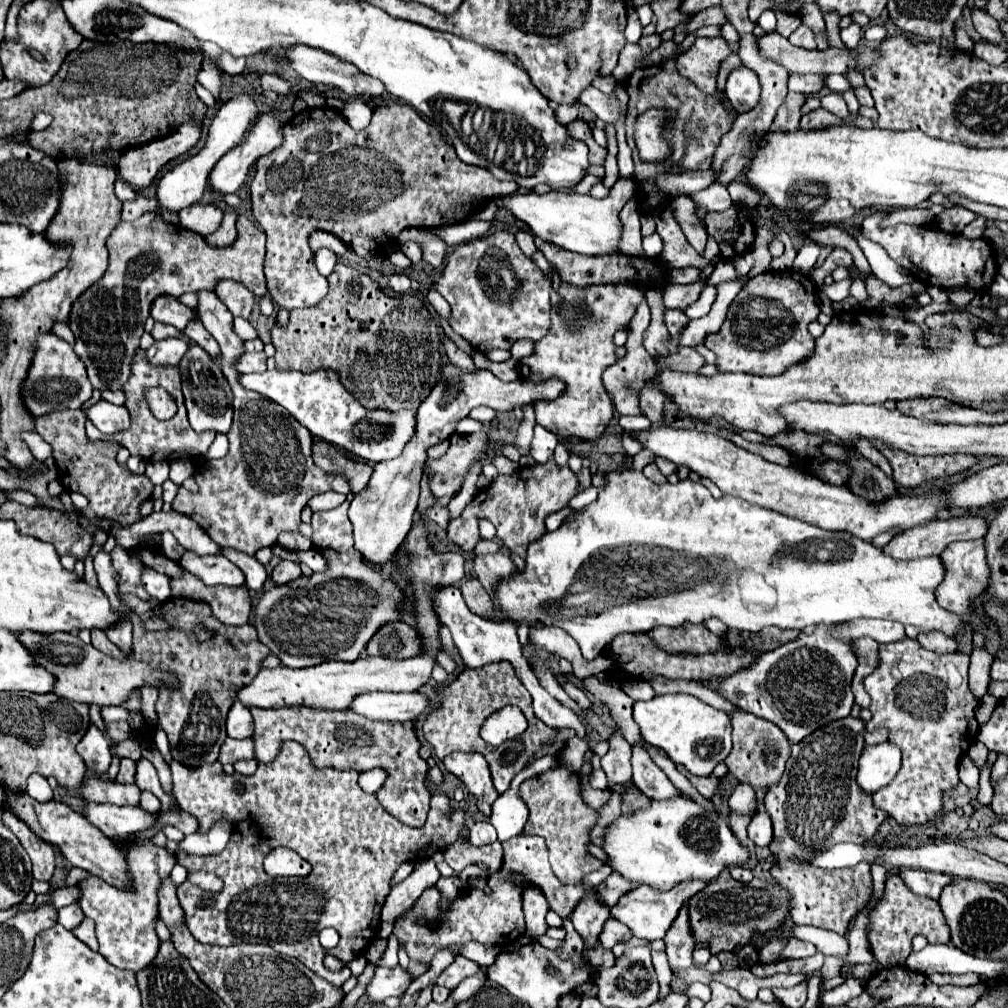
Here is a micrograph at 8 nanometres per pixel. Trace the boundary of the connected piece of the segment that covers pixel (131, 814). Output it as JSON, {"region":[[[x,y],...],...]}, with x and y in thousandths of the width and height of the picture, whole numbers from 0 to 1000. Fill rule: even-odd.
{"region":[[[84,799],[84,811],[106,830],[140,826],[156,816],[156,807],[148,807],[140,799]]]}

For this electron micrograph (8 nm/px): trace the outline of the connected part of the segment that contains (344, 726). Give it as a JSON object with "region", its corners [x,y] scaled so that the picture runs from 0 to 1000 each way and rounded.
{"region":[[[281,701],[281,703],[247,703],[253,715],[251,723],[251,751],[255,755],[269,755],[277,745],[277,739],[287,733],[301,739],[314,763],[352,763],[356,767],[378,761],[384,765],[382,777],[372,787],[378,801],[402,818],[416,820],[426,807],[428,787],[422,779],[424,757],[416,751],[416,733],[410,715],[370,715],[348,713],[348,705],[313,705],[307,701]]]}

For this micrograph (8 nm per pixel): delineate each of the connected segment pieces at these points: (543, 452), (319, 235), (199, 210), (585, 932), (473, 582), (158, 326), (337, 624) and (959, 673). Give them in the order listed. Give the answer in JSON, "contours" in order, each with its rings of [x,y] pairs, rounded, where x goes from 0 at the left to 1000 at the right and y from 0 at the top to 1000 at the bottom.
{"contours":[[[[531,426],[529,438],[527,438],[527,453],[533,459],[541,459],[549,451],[549,445],[554,439],[553,432],[543,430],[543,426]]],[[[320,229],[312,230],[308,234],[307,243],[309,243],[311,250],[317,246],[325,246],[334,254],[340,254],[344,250],[344,247],[338,238]]],[[[189,203],[178,209],[180,225],[201,235],[216,227],[219,215],[221,215],[221,209],[213,203]]],[[[574,898],[574,902],[566,906],[566,916],[570,924],[576,928],[580,941],[590,939],[594,926],[598,924],[598,916],[602,912],[602,902],[598,902],[596,898]]],[[[463,568],[465,572],[459,576],[457,580],[457,588],[461,592],[461,598],[467,606],[475,608],[477,612],[483,612],[487,616],[493,616],[495,612],[487,612],[487,604],[491,604],[491,600],[487,600],[487,592],[485,588],[479,584],[479,580],[473,576],[473,572],[469,568]]],[[[154,320],[150,332],[154,337],[162,337],[164,334],[172,334],[172,332],[180,332],[176,326],[170,326],[168,322],[162,322],[162,320]]],[[[346,497],[328,505],[328,507],[313,507],[309,513],[309,539],[318,551],[324,555],[324,566],[311,568],[309,572],[299,570],[289,578],[277,580],[265,588],[261,588],[261,598],[253,602],[253,624],[257,636],[269,644],[279,654],[279,660],[289,664],[311,662],[322,656],[354,656],[356,650],[362,646],[366,634],[384,618],[398,616],[400,600],[408,598],[408,592],[400,582],[396,582],[386,570],[374,566],[368,559],[360,555],[358,549],[350,545],[348,535],[348,517],[344,513]]],[[[898,632],[872,640],[872,660],[858,672],[858,686],[864,691],[862,705],[866,707],[860,723],[882,721],[882,735],[896,745],[892,767],[866,789],[866,797],[896,818],[918,816],[932,809],[934,785],[951,779],[951,751],[959,747],[971,725],[967,715],[971,695],[959,684],[959,662],[961,650],[957,648],[936,648],[932,658],[922,658],[922,646]]]]}

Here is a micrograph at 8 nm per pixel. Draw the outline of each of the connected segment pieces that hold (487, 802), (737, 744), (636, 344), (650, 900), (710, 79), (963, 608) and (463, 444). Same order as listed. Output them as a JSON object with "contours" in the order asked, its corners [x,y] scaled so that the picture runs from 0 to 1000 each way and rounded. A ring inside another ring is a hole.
{"contours":[[[[447,747],[439,753],[439,759],[471,791],[473,803],[481,811],[485,811],[487,797],[495,791],[495,787],[491,785],[491,781],[487,777],[487,769],[483,765],[483,755],[475,747]]],[[[739,705],[729,707],[725,711],[725,717],[727,717],[727,743],[725,743],[723,751],[719,753],[723,765],[733,775],[741,775],[747,781],[765,781],[765,779],[769,779],[769,775],[773,775],[773,771],[777,769],[779,755],[781,755],[783,745],[785,745],[779,727],[771,719],[767,719],[759,713],[753,713],[745,707],[739,707]],[[761,743],[767,743],[771,747],[771,753],[765,755],[765,757],[759,753]]],[[[638,297],[638,299],[634,301],[634,305],[632,305],[630,314],[628,314],[626,320],[624,320],[624,336],[622,336],[622,340],[620,340],[622,350],[620,350],[618,356],[614,356],[610,362],[606,362],[606,364],[598,370],[598,384],[600,384],[600,388],[608,394],[608,400],[610,400],[610,406],[612,406],[614,412],[638,412],[638,408],[636,408],[636,404],[634,404],[634,388],[636,388],[636,384],[640,382],[640,378],[642,378],[644,374],[650,374],[650,370],[652,370],[652,362],[650,362],[650,358],[646,356],[646,352],[638,346],[638,338],[636,338],[640,326],[644,324],[644,316],[646,316],[646,313],[644,313],[644,303],[642,303],[642,299]]],[[[684,874],[680,878],[672,878],[672,882],[666,882],[662,886],[650,886],[650,882],[642,882],[640,878],[634,878],[630,880],[628,884],[620,886],[612,898],[606,900],[606,912],[612,912],[616,914],[618,918],[622,918],[628,926],[628,930],[632,932],[642,932],[642,934],[650,934],[650,932],[658,932],[660,926],[664,924],[664,920],[668,918],[676,898],[686,890],[689,888],[699,876],[695,874]]],[[[691,37],[672,59],[672,70],[701,94],[709,92],[709,78],[715,61],[725,55],[717,37]]],[[[967,535],[967,537],[949,537],[943,539],[936,549],[934,555],[938,559],[938,574],[930,584],[930,592],[932,598],[938,604],[943,604],[945,608],[959,608],[959,600],[961,594],[967,588],[973,588],[975,582],[981,576],[981,559],[979,559],[979,549],[977,549],[977,537],[975,535]]],[[[449,432],[443,449],[436,455],[424,455],[420,465],[426,467],[426,485],[432,493],[451,491],[457,485],[459,471],[471,455],[481,453],[481,439],[473,434]]]]}

